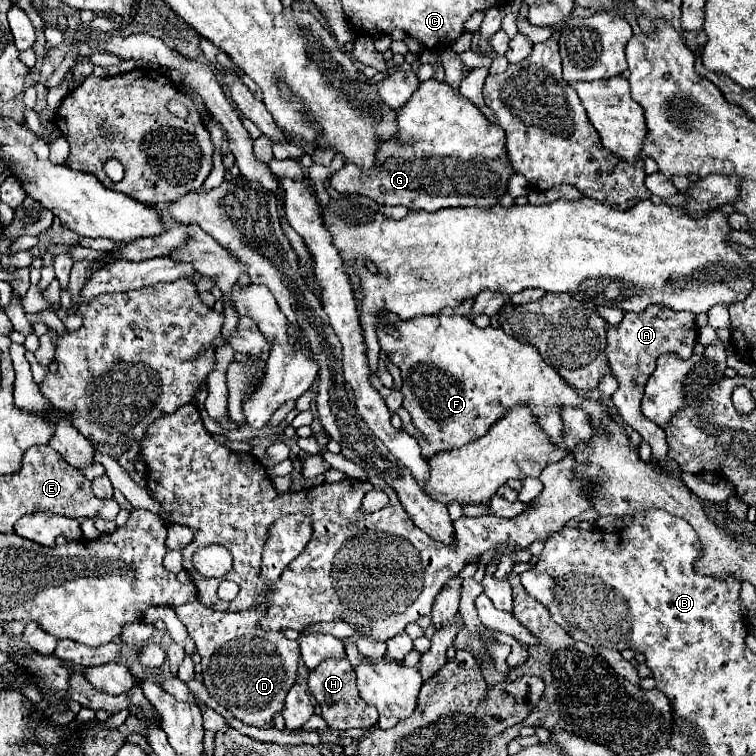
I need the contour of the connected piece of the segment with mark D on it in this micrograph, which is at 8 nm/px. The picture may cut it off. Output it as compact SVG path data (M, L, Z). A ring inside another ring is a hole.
M266 595L260 597L258 605L236 613L220 613L204 607L200 601L174 607L202 657L202 675L210 697L226 707L236 719L256 727L268 727L272 717L282 711L286 693L296 683L300 661L300 647L296 641L286 639L282 631L266 631L260 627L266 609Z

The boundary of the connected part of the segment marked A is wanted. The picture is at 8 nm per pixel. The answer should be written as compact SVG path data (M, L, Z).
M652 305L646 307L644 313L626 313L624 319L612 327L606 327L606 337L608 337L608 345L606 345L606 357L608 357L608 365L610 365L610 373L616 377L618 381L618 391L612 395L612 403L618 409L618 413L622 415L624 423L630 425L634 431L638 431L642 435L644 441L648 441L648 445L652 447L652 455L656 457L658 463L664 465L664 469L670 463L668 457L668 443L666 443L666 433L662 429L658 429L658 425L654 425L650 419L642 417L640 411L640 399L644 395L644 385L650 377L650 373L656 367L656 361L660 355L676 355L680 359L690 357L696 345L696 337L698 337L698 327L694 323L692 313L678 313L660 305Z

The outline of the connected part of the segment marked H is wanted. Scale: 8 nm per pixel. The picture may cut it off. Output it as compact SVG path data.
M328 657L308 675L308 687L322 707L322 717L332 729L368 729L378 723L378 709L360 699L356 687L356 673L346 657Z

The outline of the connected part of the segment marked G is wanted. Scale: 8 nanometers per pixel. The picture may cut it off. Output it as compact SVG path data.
M428 79L418 85L406 105L394 109L398 121L398 135L388 141L378 141L376 165L368 171L354 163L346 163L340 171L330 177L330 187L338 193L366 195L380 205L404 205L410 211L436 211L444 207L492 207L506 193L506 179L512 167L502 161L504 131L502 127L490 123L484 113L470 103L466 97L458 97L448 83L438 83Z

